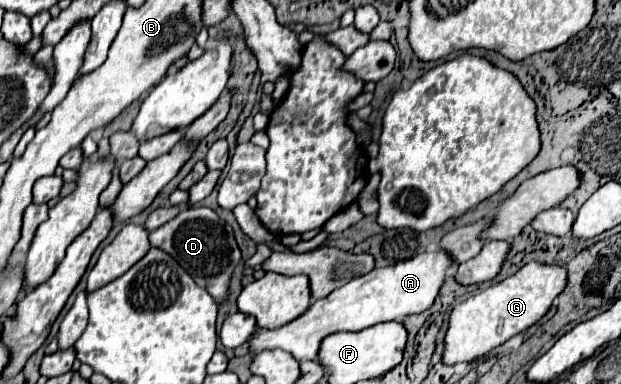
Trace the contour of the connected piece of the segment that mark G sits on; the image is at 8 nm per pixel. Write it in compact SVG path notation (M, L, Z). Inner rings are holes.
M527 262L513 276L489 286L483 292L469 296L465 302L457 304L449 314L449 326L445 332L443 364L473 362L483 358L493 348L501 346L521 330L533 326L539 318L547 314L551 302L567 286L567 270L559 264Z

